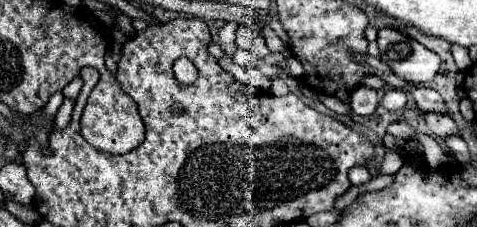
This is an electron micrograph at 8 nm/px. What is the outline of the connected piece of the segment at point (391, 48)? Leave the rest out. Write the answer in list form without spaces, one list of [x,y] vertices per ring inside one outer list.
[[[382,28],[376,42],[382,62],[386,62],[398,78],[410,84],[430,82],[440,68],[440,58],[432,50],[416,40],[408,40],[400,30]]]

